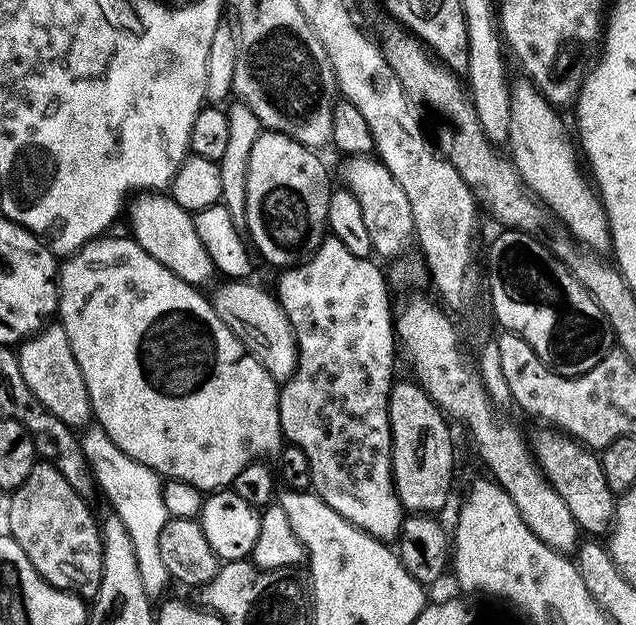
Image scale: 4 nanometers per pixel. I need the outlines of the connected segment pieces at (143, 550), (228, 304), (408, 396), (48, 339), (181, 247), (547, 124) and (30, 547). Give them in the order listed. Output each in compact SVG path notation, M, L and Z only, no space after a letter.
M98 426L89 427L80 436L80 445L88 460L95 487L104 491L105 498L112 503L111 511L120 519L122 526L126 526L130 542L134 542L134 558L138 558L142 586L149 597L156 598L170 584L166 566L162 566L162 554L158 554L158 534L162 534L162 526L166 526L170 519L166 502L162 502L162 477L159 472L150 470L150 466L142 466L142 462L131 460L122 450L118 450L106 430Z
M248 278L225 279L224 285L216 293L211 293L212 309L242 341L247 355L258 361L274 377L277 385L283 386L296 373L298 346L294 330L290 326L290 318L286 318L286 310L282 310L275 295L252 282Z
M397 379L393 383L388 403L392 431L392 477L405 513L440 514L452 492L452 432L440 407L418 383L408 380Z
M58 322L49 323L19 345L18 355L26 386L30 386L34 398L38 398L38 402L46 410L50 410L50 414L66 422L73 430L83 429L93 419L90 394L86 390L82 370L78 370L74 350L70 350L70 338L66 338L64 327Z
M160 192L137 195L126 212L126 220L132 228L131 239L142 246L142 250L146 250L150 258L158 258L158 262L162 262L166 270L170 270L187 284L204 286L214 276L214 267L210 254L206 254L206 246L202 246L202 238L198 238L198 230L194 230L192 218L193 213L182 210L182 206L178 206L171 195Z
M520 78L517 84L515 81L511 90L510 134L506 148L522 182L544 207L552 211L556 219L564 223L568 235L577 244L597 254L611 253L612 232L608 228L604 204L594 195L590 184L588 189L580 173L577 145L573 137L572 140L568 137L568 128L563 118L556 113L559 112L557 105L551 104L524 78Z
M37 462L26 482L11 493L7 531L26 550L34 570L46 582L85 598L95 597L100 588L102 532L88 509L89 501L62 478L54 465Z

